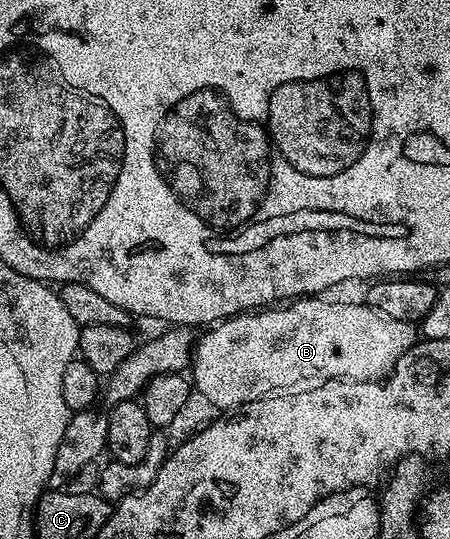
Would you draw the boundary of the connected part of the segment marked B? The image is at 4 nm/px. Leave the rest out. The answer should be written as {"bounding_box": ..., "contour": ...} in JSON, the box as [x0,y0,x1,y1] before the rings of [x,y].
{"bounding_box":[190,298,418,410],"contour":[[[297,298],[283,306],[269,306],[251,314],[229,316],[207,329],[204,337],[197,339],[192,353],[190,380],[197,393],[201,392],[220,410],[235,410],[264,396],[275,396],[299,389],[309,382],[333,380],[375,380],[387,377],[396,363],[417,343],[418,328],[413,321],[390,318],[371,308],[367,302],[360,304],[335,304],[328,298]]]}

